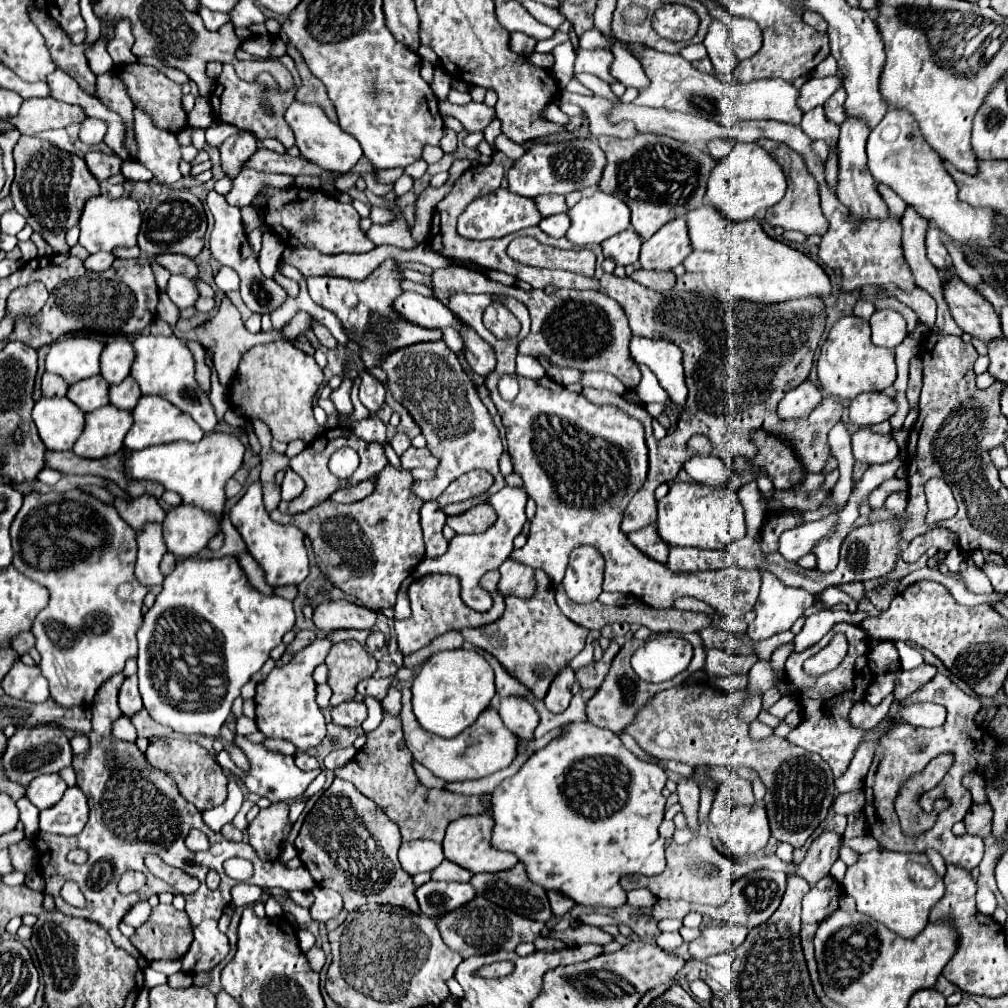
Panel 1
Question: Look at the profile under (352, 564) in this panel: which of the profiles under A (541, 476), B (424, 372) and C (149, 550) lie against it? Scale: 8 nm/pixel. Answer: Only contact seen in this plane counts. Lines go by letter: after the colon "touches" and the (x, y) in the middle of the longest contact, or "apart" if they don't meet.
A: apart
B: touches (415, 493)
C: apart

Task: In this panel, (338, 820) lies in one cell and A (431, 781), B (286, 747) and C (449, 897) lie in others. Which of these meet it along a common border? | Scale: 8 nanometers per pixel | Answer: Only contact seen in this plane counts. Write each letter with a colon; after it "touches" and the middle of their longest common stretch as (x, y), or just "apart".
A: apart
B: apart
C: touches (417, 901)

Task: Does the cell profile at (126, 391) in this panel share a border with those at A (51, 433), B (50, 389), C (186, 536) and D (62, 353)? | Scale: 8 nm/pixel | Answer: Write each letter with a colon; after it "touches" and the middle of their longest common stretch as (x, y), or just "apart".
A: apart
B: apart
C: apart
D: apart

